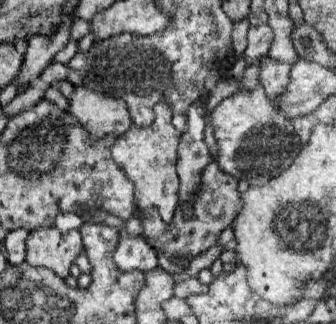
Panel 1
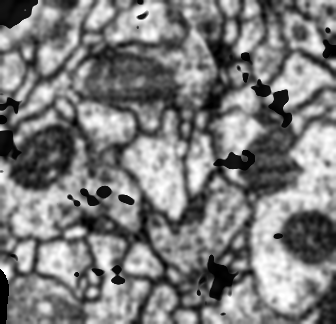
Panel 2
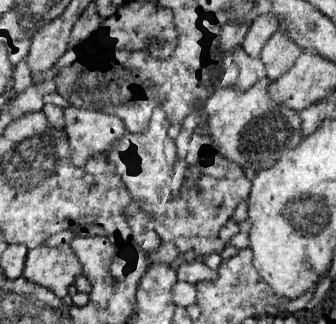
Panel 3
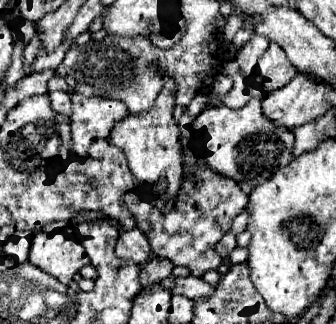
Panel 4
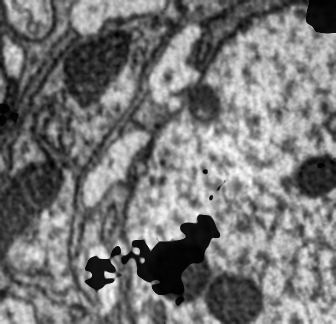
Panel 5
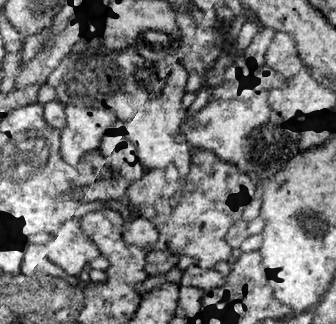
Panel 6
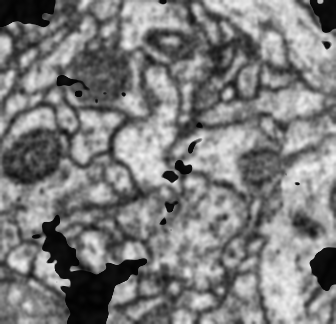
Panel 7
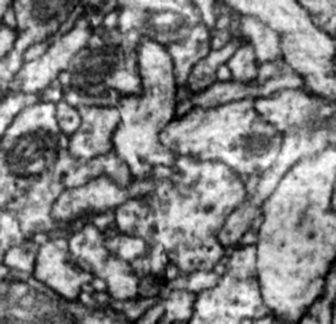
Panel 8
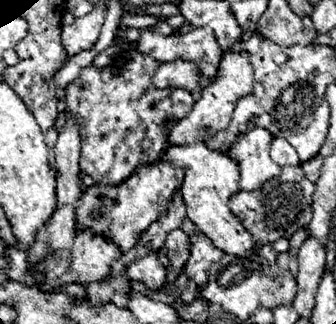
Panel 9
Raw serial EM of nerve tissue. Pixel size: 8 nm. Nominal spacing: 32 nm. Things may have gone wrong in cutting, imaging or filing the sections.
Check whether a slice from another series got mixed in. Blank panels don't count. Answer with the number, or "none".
5

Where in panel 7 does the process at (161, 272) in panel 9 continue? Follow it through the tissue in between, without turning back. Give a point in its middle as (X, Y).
(247, 84)

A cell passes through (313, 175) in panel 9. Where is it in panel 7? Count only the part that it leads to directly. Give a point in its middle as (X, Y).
(56, 95)

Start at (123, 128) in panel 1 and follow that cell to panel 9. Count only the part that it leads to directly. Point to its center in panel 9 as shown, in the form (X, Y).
(250, 150)

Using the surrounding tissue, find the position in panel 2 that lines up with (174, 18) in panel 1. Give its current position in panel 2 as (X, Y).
(182, 28)

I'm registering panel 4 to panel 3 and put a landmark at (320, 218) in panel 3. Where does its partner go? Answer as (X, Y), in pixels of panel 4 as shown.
(315, 233)

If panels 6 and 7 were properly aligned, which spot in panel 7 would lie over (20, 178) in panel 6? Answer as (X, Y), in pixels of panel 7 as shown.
(30, 180)

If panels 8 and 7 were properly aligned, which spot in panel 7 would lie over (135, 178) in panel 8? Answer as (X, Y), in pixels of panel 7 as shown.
(135, 181)

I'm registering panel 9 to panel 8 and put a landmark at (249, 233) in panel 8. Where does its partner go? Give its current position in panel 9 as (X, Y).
(55, 137)

